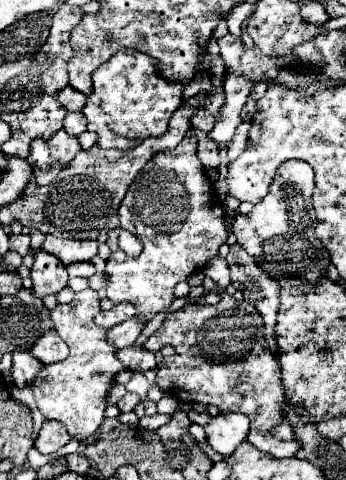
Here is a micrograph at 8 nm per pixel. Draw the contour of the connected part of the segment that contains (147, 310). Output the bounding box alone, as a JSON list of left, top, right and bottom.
[105,133,229,323]

